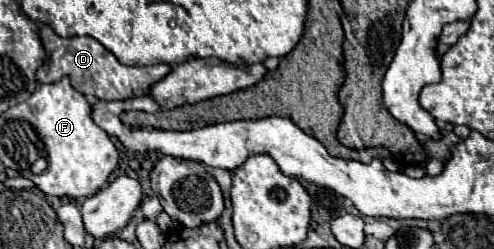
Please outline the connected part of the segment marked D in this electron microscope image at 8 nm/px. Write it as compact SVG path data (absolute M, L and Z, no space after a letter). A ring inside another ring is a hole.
M43 26L39 36L45 46L47 58L45 58L43 66L37 70L37 80L43 84L49 84L49 82L59 82L63 76L69 76L71 82L75 84L75 88L81 88L81 92L85 92L89 96L97 96L101 100L129 100L129 98L145 96L145 94L149 94L149 90L155 82L163 80L171 72L169 64L125 66L91 36L61 38L53 32L51 26ZM79 80L85 80L85 82L79 84Z

